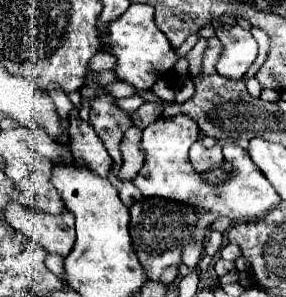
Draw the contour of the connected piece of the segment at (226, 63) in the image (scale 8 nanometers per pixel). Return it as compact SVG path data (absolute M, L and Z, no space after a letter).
M225 25L217 31L217 37L223 41L223 55L217 61L217 71L225 77L239 79L249 69L257 57L257 41L253 35L239 25Z

